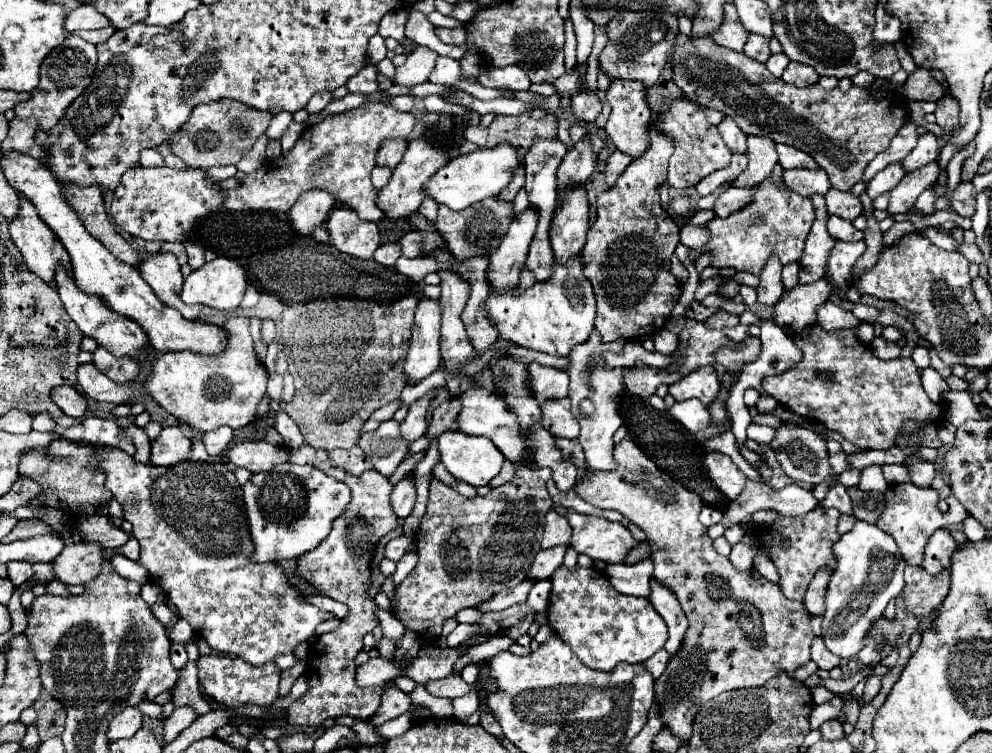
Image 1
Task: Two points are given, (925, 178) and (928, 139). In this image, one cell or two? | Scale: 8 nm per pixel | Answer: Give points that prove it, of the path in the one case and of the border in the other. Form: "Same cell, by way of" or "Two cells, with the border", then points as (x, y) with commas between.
Two cells, with the border (906, 173), (913, 173), (917, 170), (920, 170), (923, 166), (929, 165), (931, 162), (937, 161)

